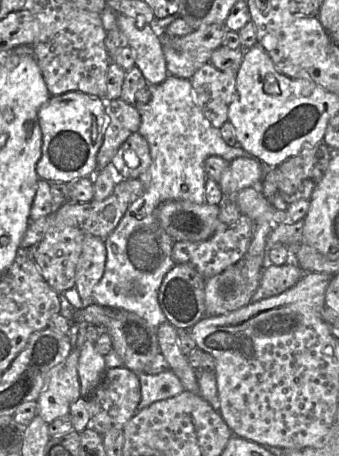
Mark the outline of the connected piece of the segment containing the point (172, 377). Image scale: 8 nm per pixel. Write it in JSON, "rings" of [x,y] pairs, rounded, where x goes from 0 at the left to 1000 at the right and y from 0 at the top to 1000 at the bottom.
{"rings":[[[504,811],[460,822],[416,818],[407,820],[407,829],[416,846],[416,879],[401,908],[454,882],[507,873],[546,857],[540,842]]]}

